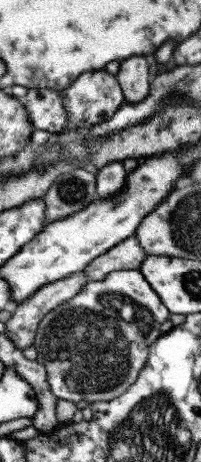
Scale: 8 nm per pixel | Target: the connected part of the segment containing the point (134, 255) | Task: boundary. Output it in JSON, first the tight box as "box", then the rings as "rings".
{"box":[85,233,148,281],"rings":[[[136,233],[92,260],[85,268],[89,281],[100,281],[109,273],[118,270],[140,270],[142,262],[148,254],[141,248]]]}

